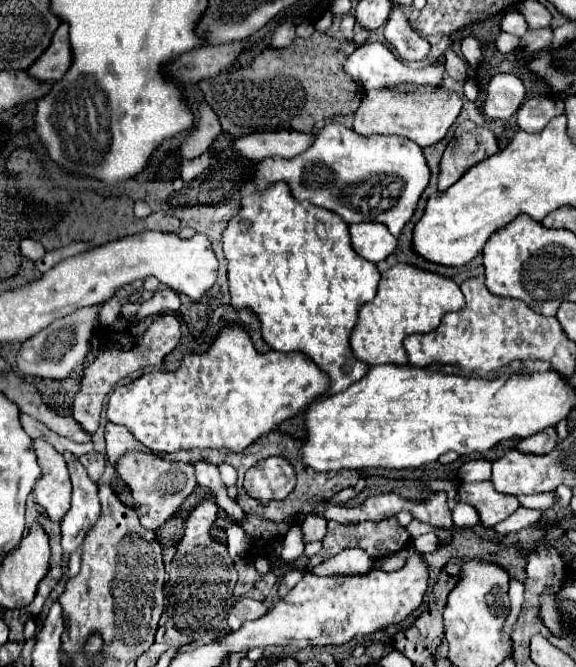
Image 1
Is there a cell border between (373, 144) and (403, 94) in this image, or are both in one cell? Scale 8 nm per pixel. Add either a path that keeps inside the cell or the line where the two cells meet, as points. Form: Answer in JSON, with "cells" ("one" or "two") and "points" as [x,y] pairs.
{"cells":"two","points":[[353,128],[356,133],[365,136],[377,134],[401,135],[415,141],[423,148]]}

